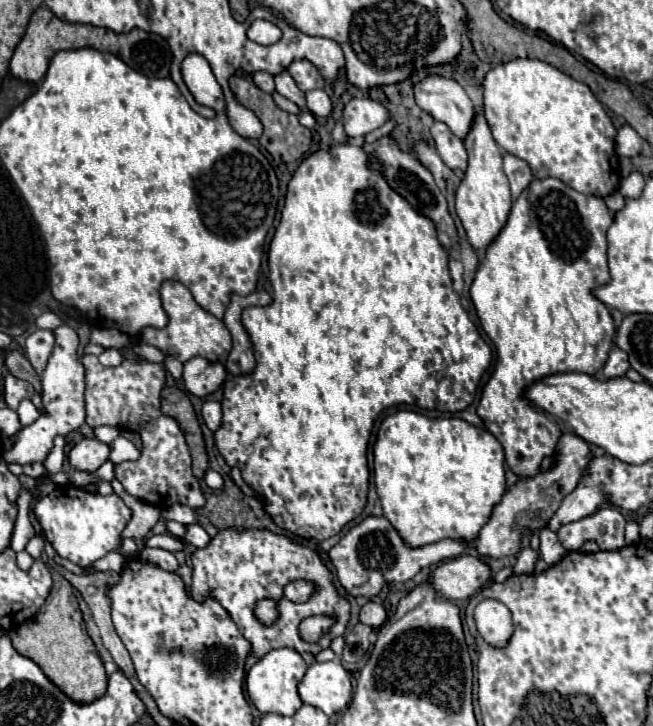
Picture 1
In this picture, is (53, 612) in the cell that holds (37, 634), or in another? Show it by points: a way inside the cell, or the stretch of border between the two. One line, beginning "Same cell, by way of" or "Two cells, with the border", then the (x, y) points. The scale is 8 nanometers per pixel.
Same cell, by way of (50, 625)

